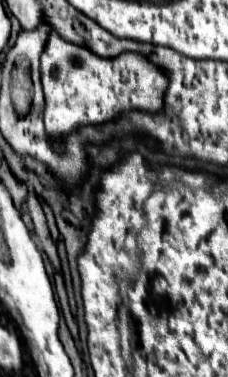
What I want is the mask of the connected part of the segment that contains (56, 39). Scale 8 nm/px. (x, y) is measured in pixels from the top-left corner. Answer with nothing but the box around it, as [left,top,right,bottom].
[40,30,170,154]

